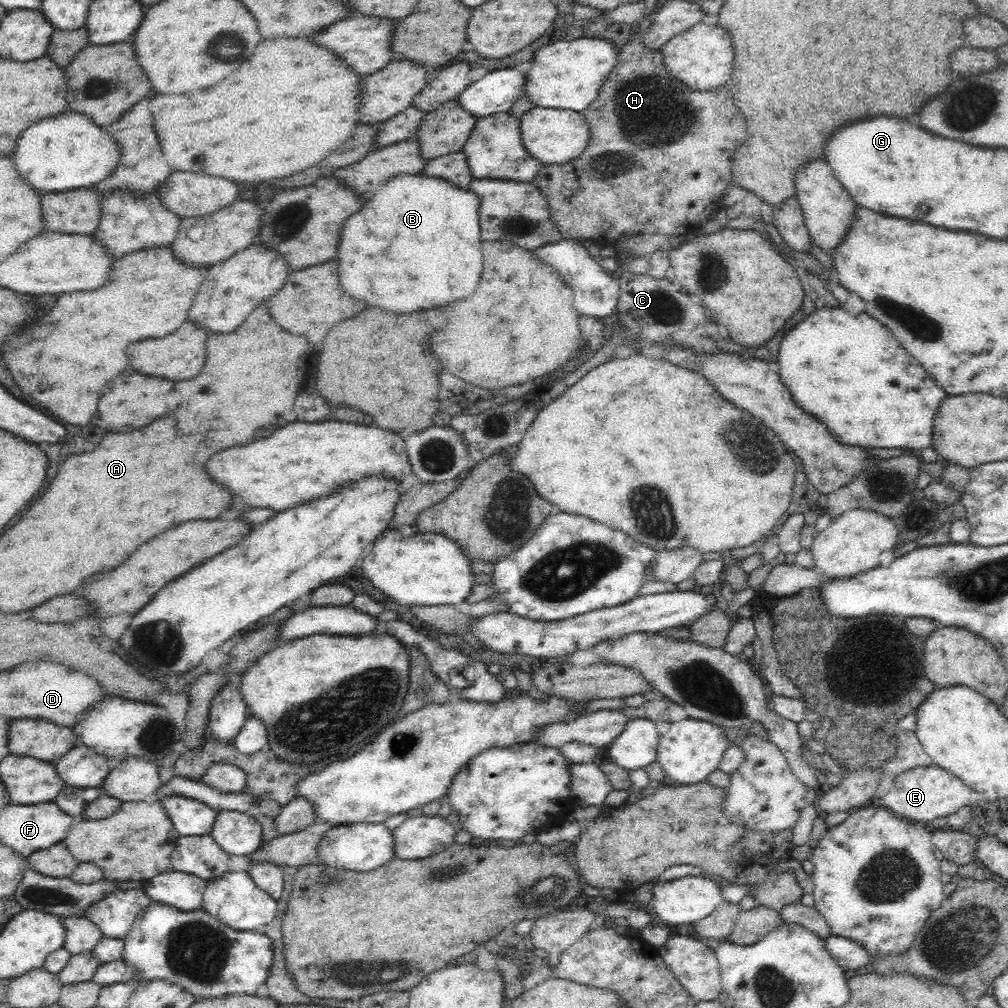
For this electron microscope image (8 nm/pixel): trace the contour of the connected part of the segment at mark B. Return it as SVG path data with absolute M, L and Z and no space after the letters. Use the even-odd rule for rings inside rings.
M420 173L391 178L344 224L338 248L342 290L352 298L394 314L428 310L470 296L482 274L479 206L480 199L475 192L458 188L446 179Z

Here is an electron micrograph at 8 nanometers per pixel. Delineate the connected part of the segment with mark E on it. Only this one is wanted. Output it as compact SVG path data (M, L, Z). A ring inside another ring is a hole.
M932 764L915 767L900 774L900 777L894 780L894 786L877 803L899 818L909 819L911 822L924 820L930 824L934 818L944 818L961 808L972 807L972 791L960 778Z

